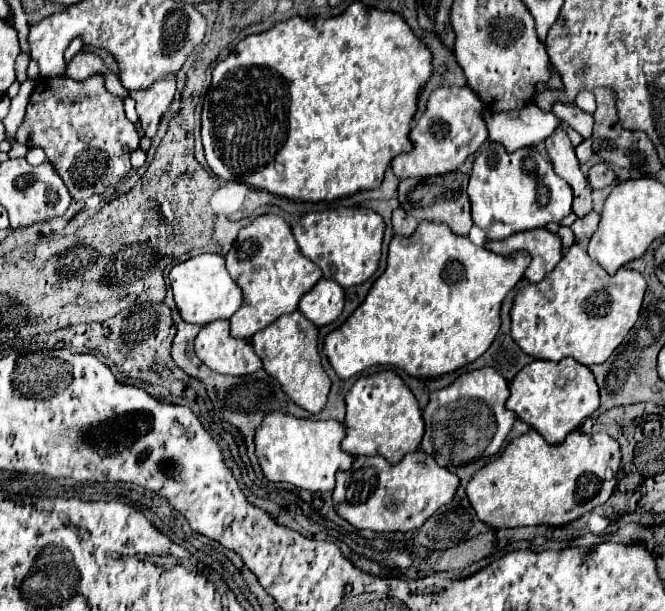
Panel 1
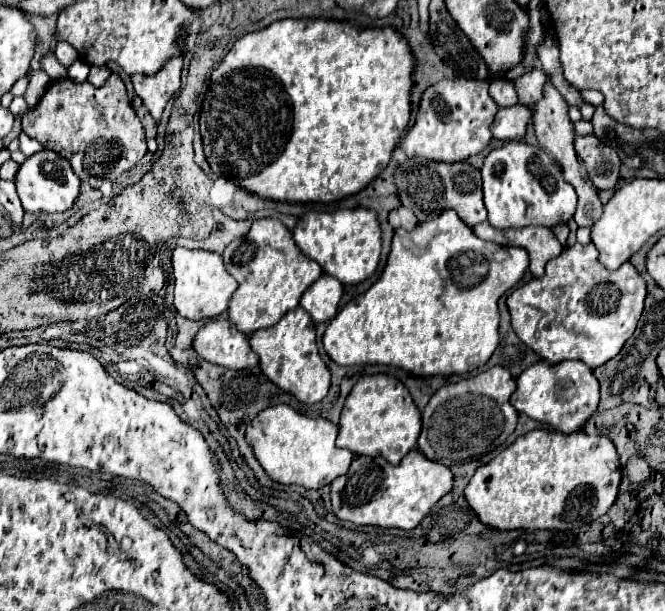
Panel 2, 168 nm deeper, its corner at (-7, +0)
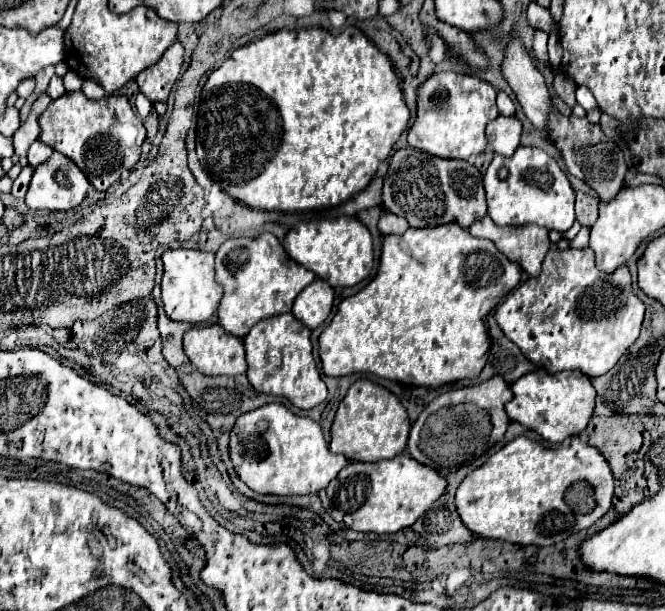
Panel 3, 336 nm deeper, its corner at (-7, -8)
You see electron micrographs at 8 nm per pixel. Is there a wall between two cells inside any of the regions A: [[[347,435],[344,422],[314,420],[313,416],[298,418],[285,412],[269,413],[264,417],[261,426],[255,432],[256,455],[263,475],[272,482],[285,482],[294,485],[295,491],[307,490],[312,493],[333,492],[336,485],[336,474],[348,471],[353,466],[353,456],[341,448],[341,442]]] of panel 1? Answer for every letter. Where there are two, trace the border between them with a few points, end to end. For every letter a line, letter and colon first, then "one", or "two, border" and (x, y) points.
A: one

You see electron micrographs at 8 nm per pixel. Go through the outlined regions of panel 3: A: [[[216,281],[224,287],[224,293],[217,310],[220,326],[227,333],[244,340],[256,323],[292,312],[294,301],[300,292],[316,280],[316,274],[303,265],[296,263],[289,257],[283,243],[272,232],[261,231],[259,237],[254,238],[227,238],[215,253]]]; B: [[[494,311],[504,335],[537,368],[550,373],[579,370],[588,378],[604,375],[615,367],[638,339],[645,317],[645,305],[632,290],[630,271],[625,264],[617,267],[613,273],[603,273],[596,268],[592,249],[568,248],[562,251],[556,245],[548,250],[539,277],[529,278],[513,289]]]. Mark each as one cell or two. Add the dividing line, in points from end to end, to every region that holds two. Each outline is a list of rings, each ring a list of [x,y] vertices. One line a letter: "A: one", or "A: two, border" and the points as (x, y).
A: one
B: one

